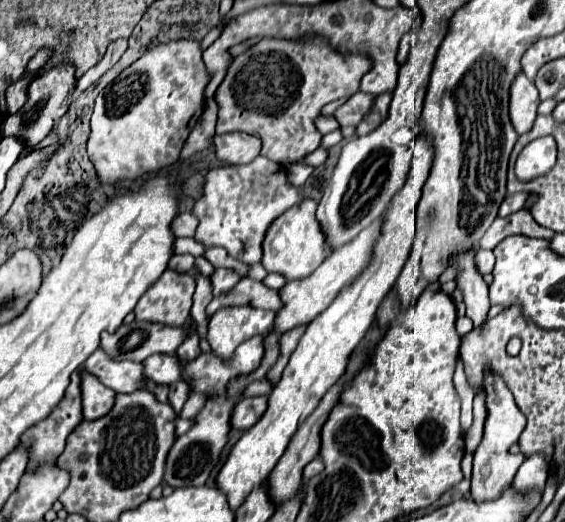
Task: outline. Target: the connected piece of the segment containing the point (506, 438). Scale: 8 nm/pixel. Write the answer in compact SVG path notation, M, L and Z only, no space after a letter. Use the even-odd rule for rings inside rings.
M488 372L486 390L488 390L488 398L486 398L488 418L486 418L486 428L484 428L484 440L474 452L474 470L472 470L472 498L476 498L478 502L496 498L500 490L506 490L512 484L514 474L522 462L520 458L514 458L508 450L512 444L518 442L518 436L522 434L526 426L526 416L518 410L518 406L514 404L512 392L506 388L506 384L496 374Z

